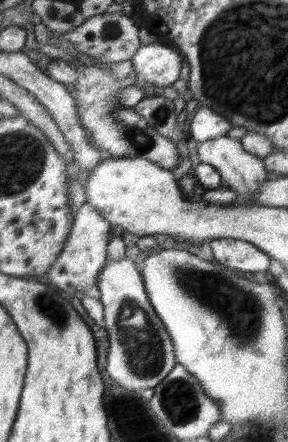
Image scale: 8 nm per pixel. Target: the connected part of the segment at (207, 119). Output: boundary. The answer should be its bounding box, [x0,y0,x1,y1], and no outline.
[190,108,233,142]

